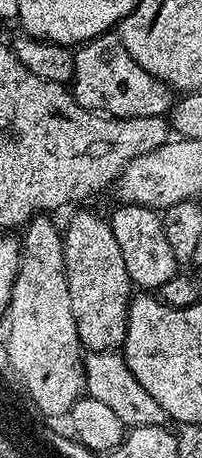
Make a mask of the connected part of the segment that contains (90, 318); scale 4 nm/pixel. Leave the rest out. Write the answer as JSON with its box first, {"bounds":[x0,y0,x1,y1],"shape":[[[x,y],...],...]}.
{"bounds":[63,212,135,352],"shape":[[[77,212],[69,220],[69,225],[64,225],[63,239],[65,241],[65,265],[67,266],[67,290],[71,290],[71,310],[75,314],[75,326],[82,345],[89,352],[112,352],[120,349],[125,343],[125,331],[129,321],[129,302],[135,292],[135,285],[129,280],[127,265],[123,262],[123,250],[119,250],[119,242],[115,242],[115,234],[111,230],[108,219],[103,215],[96,216],[93,212]]]}

